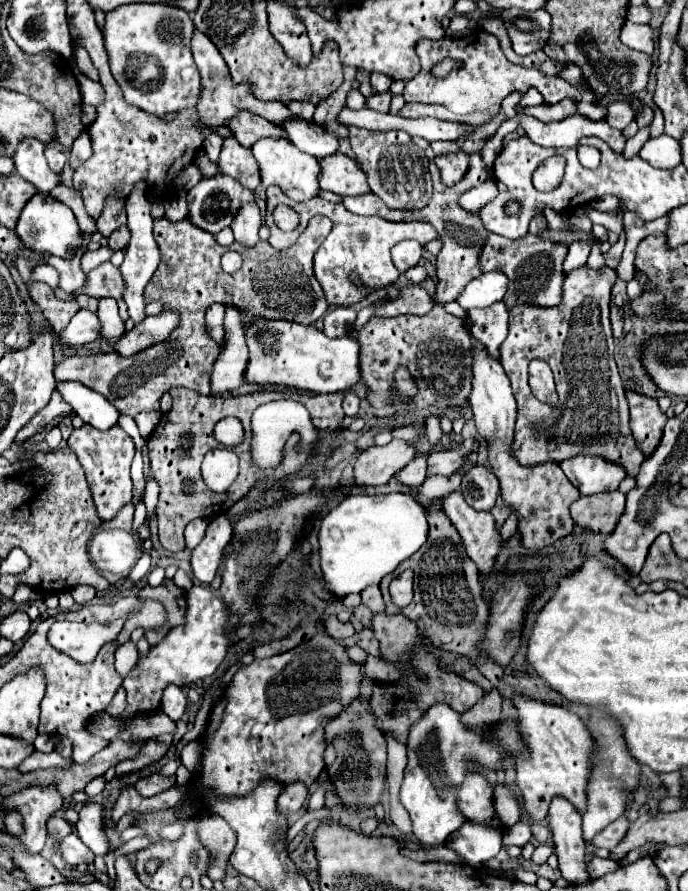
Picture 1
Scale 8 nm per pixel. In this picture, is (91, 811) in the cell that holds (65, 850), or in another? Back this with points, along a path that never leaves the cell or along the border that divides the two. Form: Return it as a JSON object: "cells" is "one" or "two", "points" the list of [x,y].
{"cells":"two","points":[[74,832],[77,833],[78,838],[95,855]]}

